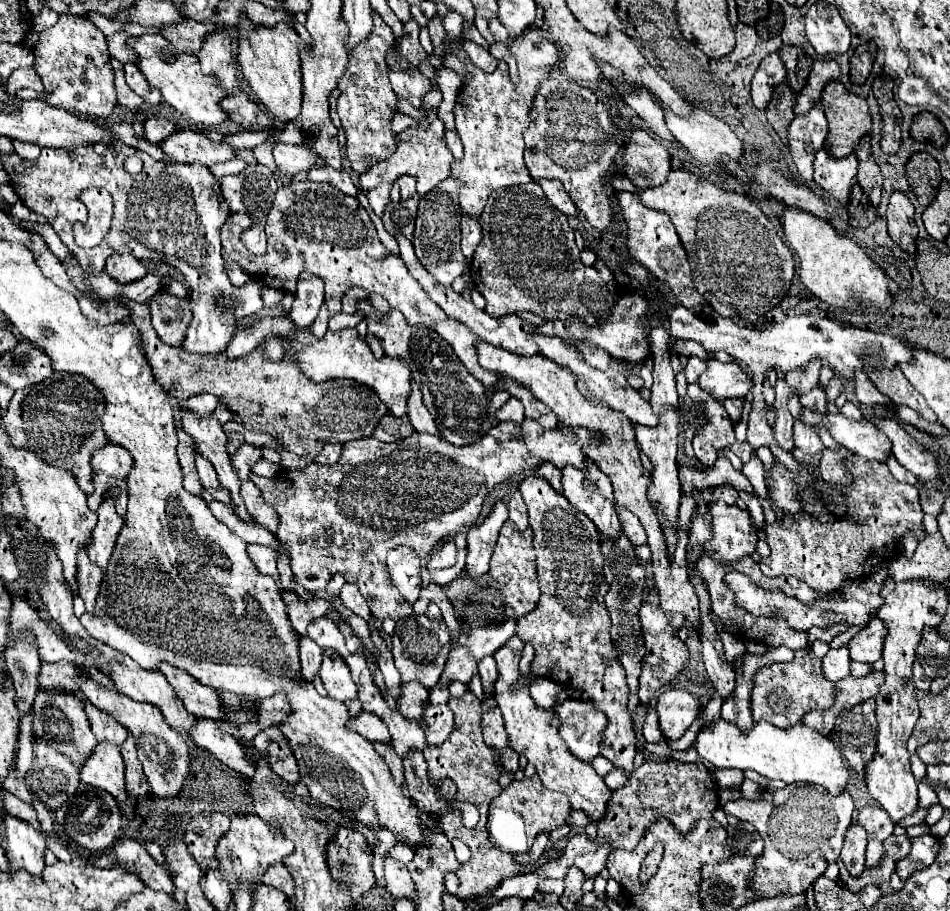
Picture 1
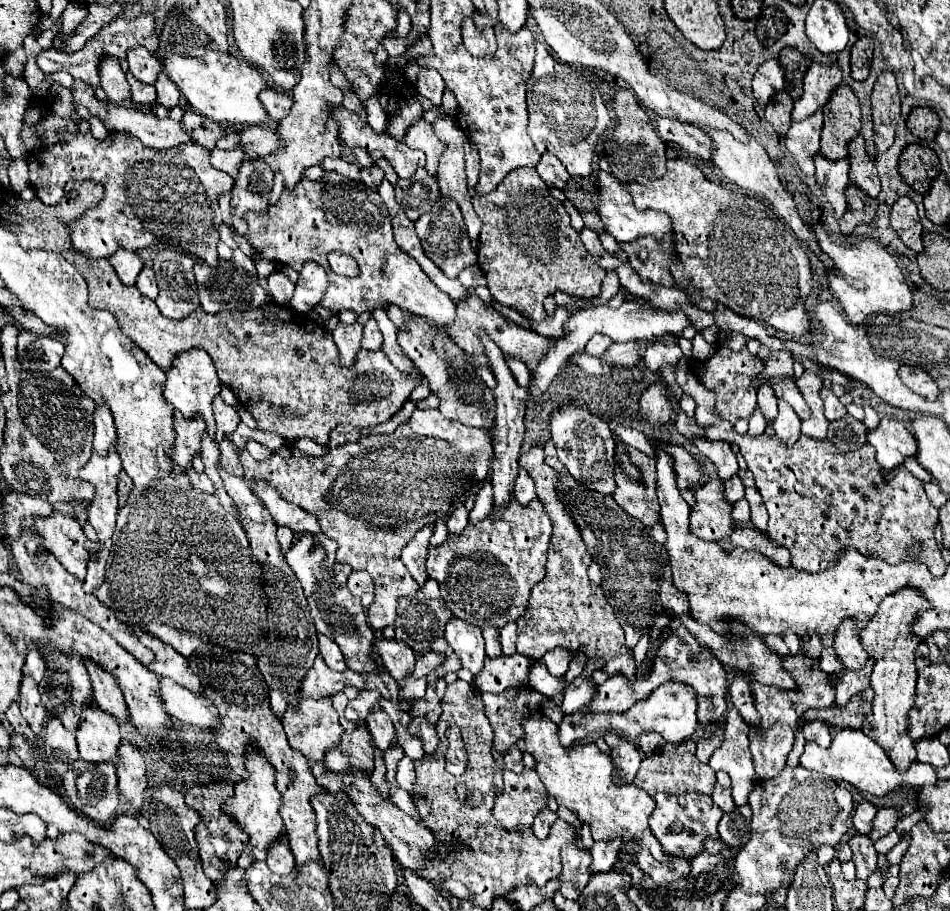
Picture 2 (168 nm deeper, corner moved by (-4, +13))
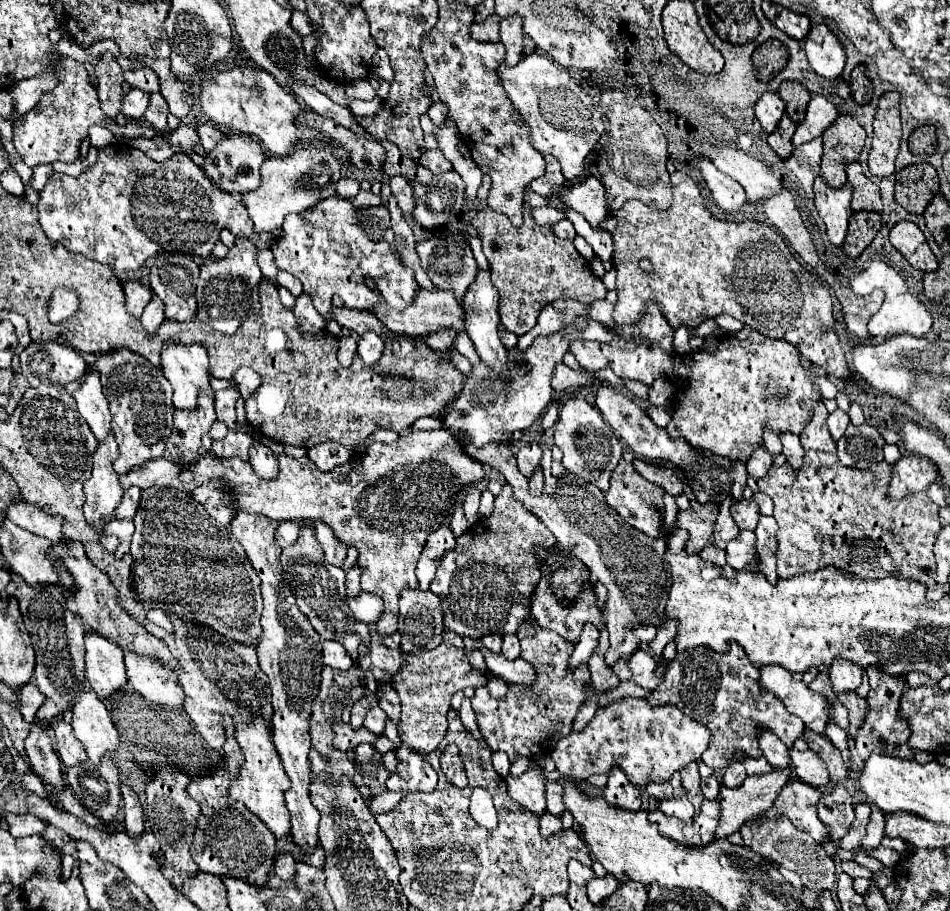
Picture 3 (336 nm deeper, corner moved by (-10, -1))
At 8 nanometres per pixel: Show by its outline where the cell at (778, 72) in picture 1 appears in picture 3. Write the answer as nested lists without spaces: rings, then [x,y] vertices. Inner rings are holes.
[[[766,91],[766,93],[758,99],[754,111],[756,111],[756,117],[758,117],[762,129],[764,129],[766,133],[772,133],[772,131],[776,129],[780,117],[784,115],[784,103],[782,103],[782,99],[778,97],[778,93]]]

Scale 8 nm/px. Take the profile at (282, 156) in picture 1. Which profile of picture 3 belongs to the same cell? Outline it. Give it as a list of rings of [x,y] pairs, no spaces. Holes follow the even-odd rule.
[[[228,133],[228,139],[224,143],[218,143],[214,151],[206,155],[206,165],[204,173],[224,191],[244,195],[246,191],[252,191],[254,187],[260,185],[260,167],[266,159],[266,151],[262,149],[262,143],[254,135],[238,135],[238,133]]]

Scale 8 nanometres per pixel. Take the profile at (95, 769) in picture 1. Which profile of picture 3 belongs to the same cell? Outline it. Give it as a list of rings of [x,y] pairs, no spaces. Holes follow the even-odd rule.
[[[90,689],[78,697],[72,713],[74,735],[84,745],[90,763],[98,765],[106,753],[120,745],[120,735],[112,723],[112,717],[98,695]]]

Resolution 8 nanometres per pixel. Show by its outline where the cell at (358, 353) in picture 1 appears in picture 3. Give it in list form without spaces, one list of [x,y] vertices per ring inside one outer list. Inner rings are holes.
[[[342,337],[340,339],[340,349],[338,349],[338,359],[344,367],[350,367],[352,363],[352,357],[356,355],[356,341],[352,337]]]

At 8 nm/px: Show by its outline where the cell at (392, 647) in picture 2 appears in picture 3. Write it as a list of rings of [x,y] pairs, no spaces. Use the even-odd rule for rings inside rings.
[[[374,639],[370,647],[360,647],[358,667],[362,667],[364,671],[372,671],[378,683],[390,683],[404,665],[404,653],[400,649],[384,647],[380,639]]]

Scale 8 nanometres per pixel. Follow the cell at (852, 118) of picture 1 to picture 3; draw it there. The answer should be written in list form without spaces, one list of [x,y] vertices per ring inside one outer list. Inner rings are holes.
[[[840,115],[822,135],[824,153],[820,177],[830,187],[842,187],[846,183],[846,167],[856,161],[866,139],[864,127],[852,115]]]

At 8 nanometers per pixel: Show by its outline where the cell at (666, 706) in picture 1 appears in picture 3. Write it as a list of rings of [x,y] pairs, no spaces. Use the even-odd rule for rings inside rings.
[[[626,697],[618,703],[610,703],[608,707],[600,707],[592,717],[592,721],[582,731],[572,731],[568,737],[560,739],[550,755],[556,763],[556,769],[568,779],[588,779],[590,775],[610,771],[612,765],[620,765],[634,785],[646,785],[648,781],[668,781],[672,773],[680,771],[684,765],[692,761],[698,761],[704,749],[708,747],[708,739],[710,739],[708,727],[686,719],[682,711],[678,711],[674,705],[668,703],[652,707],[644,699]]]

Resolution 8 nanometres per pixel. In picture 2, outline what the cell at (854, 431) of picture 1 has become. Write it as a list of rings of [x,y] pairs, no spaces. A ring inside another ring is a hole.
[[[884,417],[880,421],[880,427],[876,431],[870,431],[868,433],[868,443],[876,449],[876,461],[884,469],[896,469],[908,457],[914,457],[916,455],[916,439],[912,437],[912,433],[904,427],[904,423],[900,423],[896,419],[890,419],[890,417]]]

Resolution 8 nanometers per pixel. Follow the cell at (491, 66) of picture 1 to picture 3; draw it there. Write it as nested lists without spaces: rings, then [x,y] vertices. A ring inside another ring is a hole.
[[[490,15],[482,25],[472,25],[470,27],[472,39],[476,39],[476,41],[490,41],[490,43],[500,41],[500,27],[498,27],[498,23],[500,23],[500,17],[498,15]]]

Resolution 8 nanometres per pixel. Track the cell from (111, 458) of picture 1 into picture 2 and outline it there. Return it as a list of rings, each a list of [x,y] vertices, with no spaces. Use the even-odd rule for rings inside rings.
[[[98,405],[94,413],[94,451],[106,455],[108,447],[116,443],[116,427],[112,413],[106,405]]]

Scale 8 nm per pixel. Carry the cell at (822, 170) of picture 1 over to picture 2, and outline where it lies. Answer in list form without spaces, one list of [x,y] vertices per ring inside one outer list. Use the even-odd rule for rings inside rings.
[[[816,155],[814,163],[816,163],[816,175],[814,175],[816,183],[822,187],[824,197],[830,201],[836,219],[840,219],[846,213],[844,191],[848,187],[850,163],[848,163],[848,159],[828,161],[822,155]]]

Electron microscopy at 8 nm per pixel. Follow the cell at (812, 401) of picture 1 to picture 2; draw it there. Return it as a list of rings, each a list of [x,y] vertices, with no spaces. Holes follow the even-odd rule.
[[[822,389],[820,391],[822,401],[824,401],[824,415],[828,421],[832,419],[840,419],[846,415],[846,407],[840,403],[840,399],[832,393],[832,389]]]

